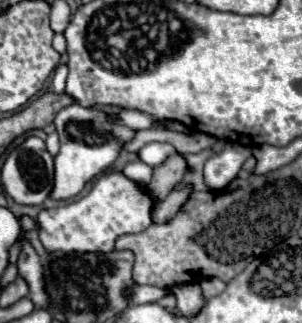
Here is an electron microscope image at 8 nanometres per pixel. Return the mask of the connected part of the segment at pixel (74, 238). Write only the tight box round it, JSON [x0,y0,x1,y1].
[38,173,152,253]

